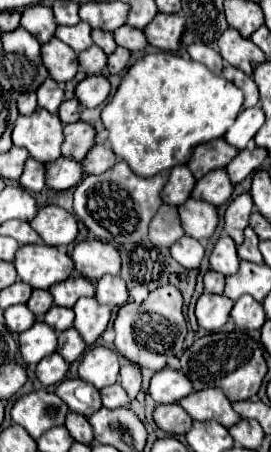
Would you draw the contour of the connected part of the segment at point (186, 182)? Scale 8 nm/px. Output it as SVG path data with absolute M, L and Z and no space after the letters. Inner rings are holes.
M174 166L170 170L170 180L162 190L162 200L166 204L180 206L190 198L192 190L194 190L194 184L196 184L196 180L194 180L188 166Z

